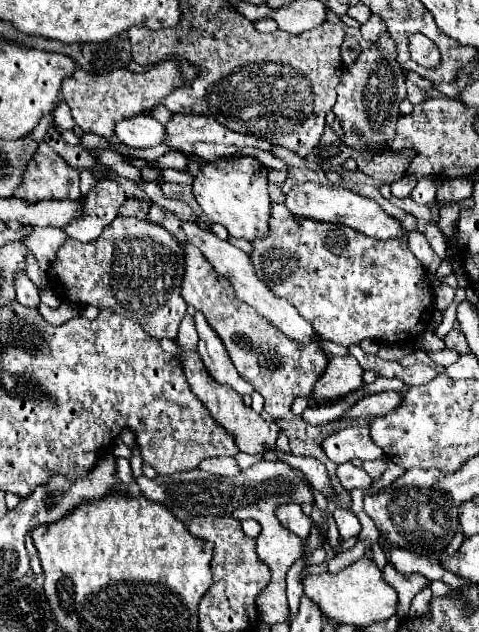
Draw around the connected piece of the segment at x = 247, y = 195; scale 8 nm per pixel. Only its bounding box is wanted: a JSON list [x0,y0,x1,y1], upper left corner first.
[192,155,270,241]

